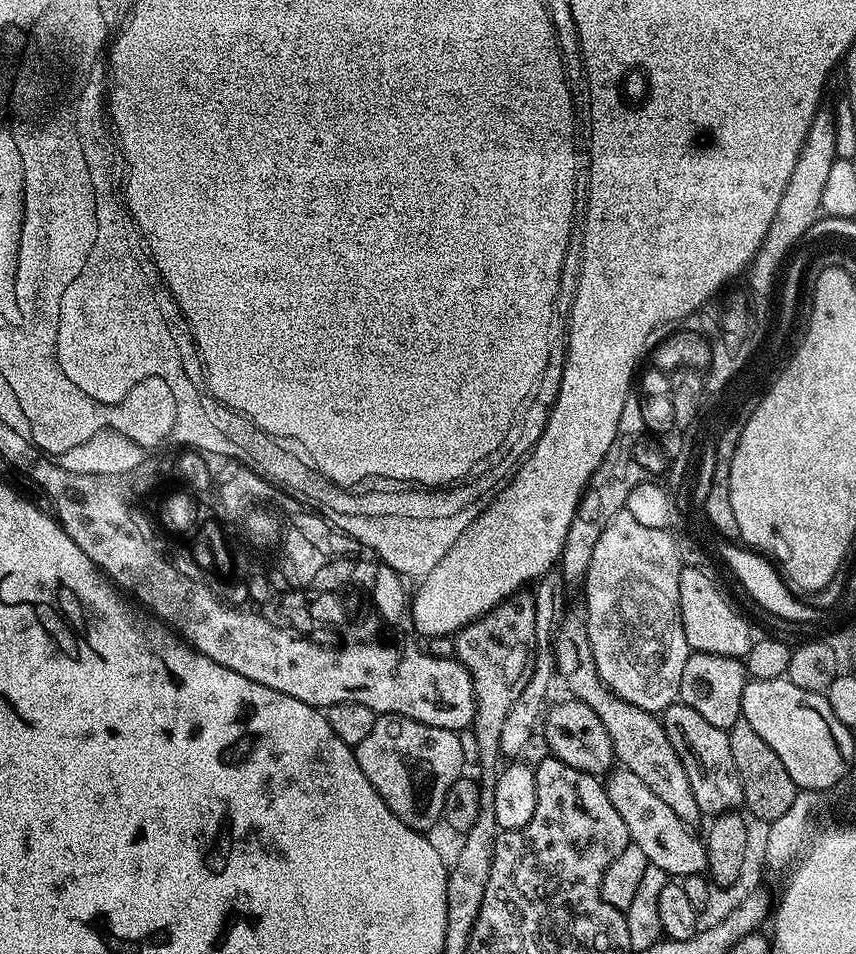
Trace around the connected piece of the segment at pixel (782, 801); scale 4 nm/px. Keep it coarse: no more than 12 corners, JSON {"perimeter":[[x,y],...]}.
{"perimeter":[[750,722],[727,729],[743,807],[782,818],[798,791]]}

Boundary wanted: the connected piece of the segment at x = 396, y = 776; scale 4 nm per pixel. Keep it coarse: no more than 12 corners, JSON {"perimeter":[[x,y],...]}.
{"perimeter":[[393,712],[354,751],[416,832],[466,767],[457,733]]}

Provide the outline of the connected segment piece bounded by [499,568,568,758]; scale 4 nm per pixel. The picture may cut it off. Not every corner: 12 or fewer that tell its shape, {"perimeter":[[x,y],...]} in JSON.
{"perimeter":[[556,568],[535,583],[535,666],[502,726],[503,757],[522,754],[557,671],[554,647],[568,608]]}

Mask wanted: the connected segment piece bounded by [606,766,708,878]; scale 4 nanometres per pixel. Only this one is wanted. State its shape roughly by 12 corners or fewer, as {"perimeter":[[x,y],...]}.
{"perimeter":[[620,766],[606,787],[629,841],[670,878],[707,873],[705,841]]}

